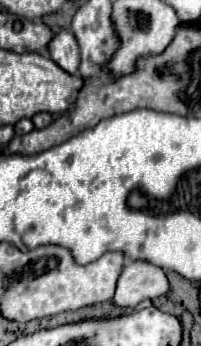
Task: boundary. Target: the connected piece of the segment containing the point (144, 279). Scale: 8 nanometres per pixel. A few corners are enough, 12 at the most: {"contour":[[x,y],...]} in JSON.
{"contour":[[127,259],[113,301],[135,307],[171,285],[161,267]]}

